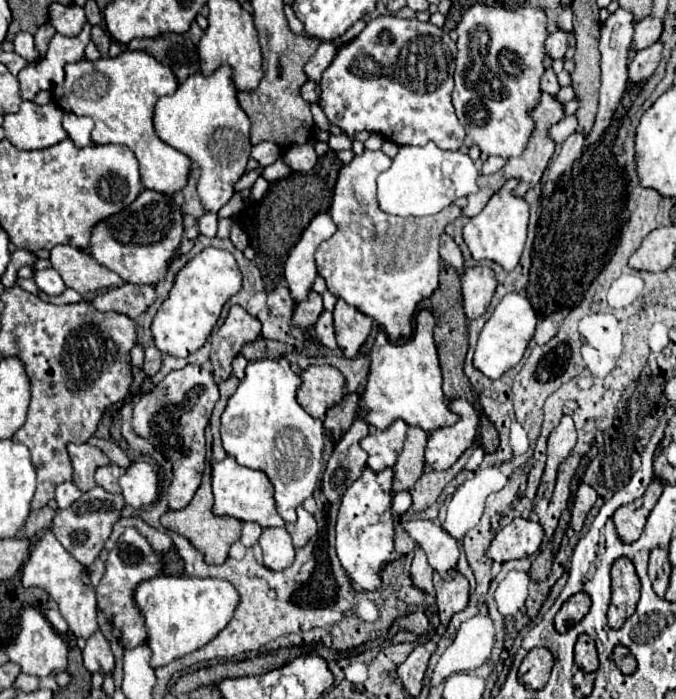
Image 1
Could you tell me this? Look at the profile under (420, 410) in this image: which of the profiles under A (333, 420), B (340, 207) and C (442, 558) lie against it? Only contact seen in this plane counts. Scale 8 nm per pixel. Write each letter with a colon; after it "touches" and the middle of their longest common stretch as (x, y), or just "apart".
A: touches (359, 400)
B: touches (404, 339)
C: apart

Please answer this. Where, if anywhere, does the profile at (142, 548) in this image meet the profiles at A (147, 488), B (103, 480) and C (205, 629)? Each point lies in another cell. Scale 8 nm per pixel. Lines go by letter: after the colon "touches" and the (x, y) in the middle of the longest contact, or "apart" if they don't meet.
A: apart
B: apart
C: touches (138, 608)

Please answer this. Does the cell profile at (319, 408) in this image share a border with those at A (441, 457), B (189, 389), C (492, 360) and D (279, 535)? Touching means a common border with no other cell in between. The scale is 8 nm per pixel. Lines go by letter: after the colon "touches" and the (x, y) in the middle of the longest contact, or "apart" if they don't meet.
A: apart
B: apart
C: apart
D: apart

